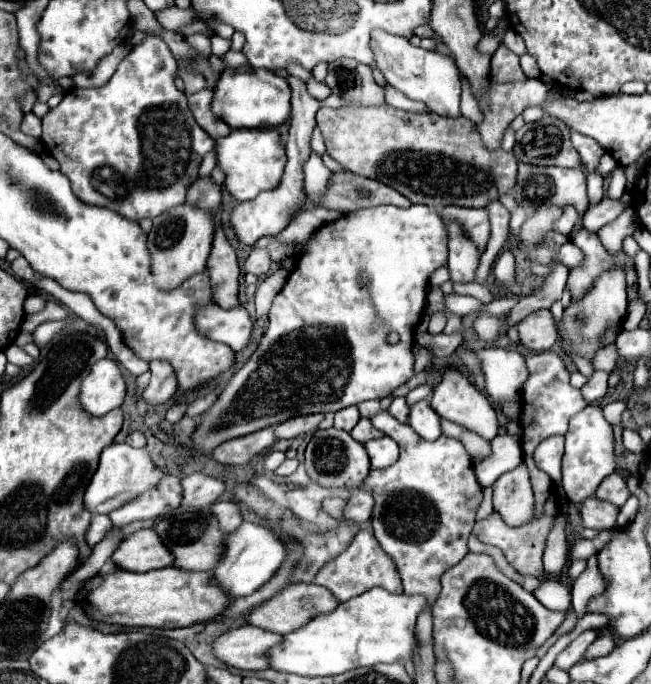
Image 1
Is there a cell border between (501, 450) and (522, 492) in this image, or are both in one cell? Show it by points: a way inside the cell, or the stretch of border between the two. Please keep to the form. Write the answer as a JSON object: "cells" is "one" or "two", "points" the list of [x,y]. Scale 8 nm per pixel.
{"cells":"two","points":[[493,487],[494,482],[496,482],[496,480],[500,476],[502,476],[502,474],[515,470],[519,466],[519,463],[523,463]]}

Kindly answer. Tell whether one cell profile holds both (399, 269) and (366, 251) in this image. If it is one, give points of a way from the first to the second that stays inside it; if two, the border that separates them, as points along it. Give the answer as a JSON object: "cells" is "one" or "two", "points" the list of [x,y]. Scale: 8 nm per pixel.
{"cells":"one","points":[[381,258]]}

